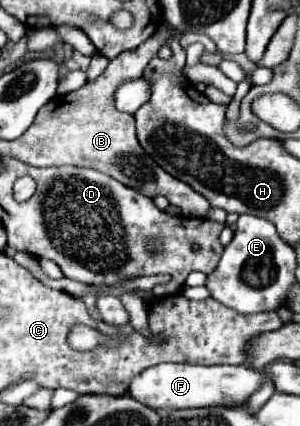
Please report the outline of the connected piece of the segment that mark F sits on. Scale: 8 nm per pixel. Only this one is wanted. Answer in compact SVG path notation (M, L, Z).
M159 363L139 373L129 387L129 395L151 409L189 409L209 405L239 405L255 393L263 383L263 371L249 369L245 365L183 365L183 363Z

